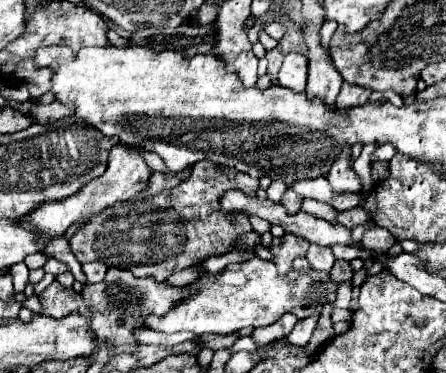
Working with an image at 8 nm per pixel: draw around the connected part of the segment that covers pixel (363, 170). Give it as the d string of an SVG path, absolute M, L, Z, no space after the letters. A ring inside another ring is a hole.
M376 143L364 145L360 156L354 160L353 170L360 177L363 183L362 193L371 189L374 185L371 177L370 157L377 148L378 145Z

